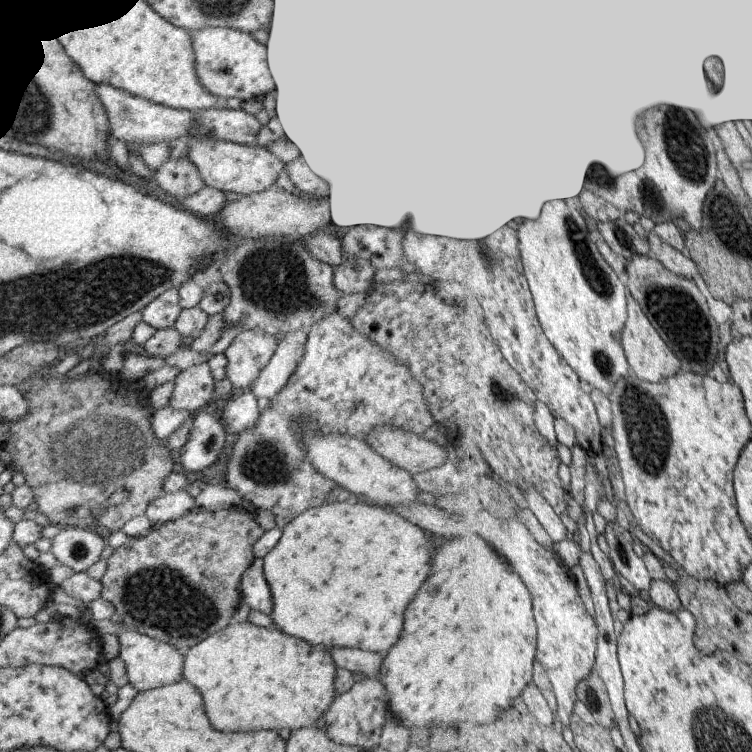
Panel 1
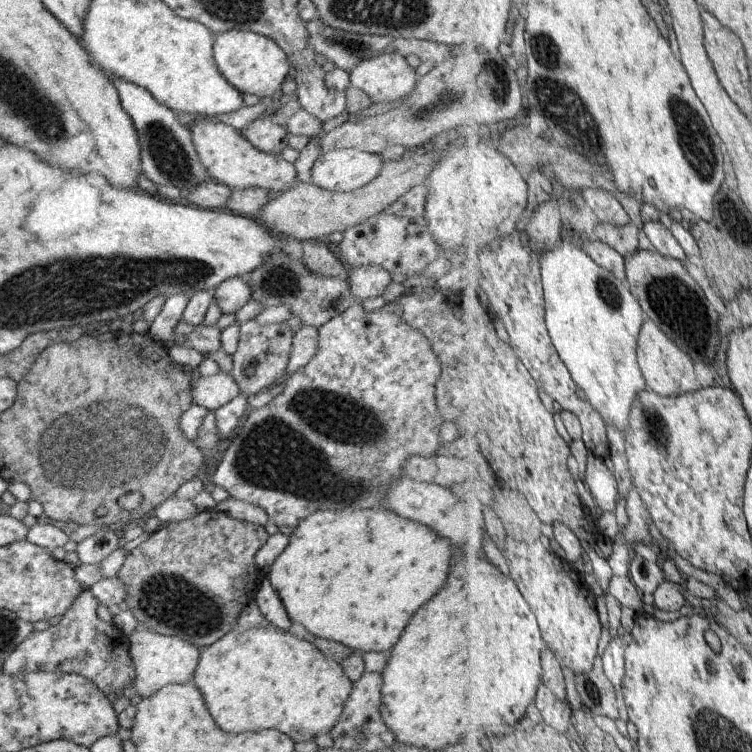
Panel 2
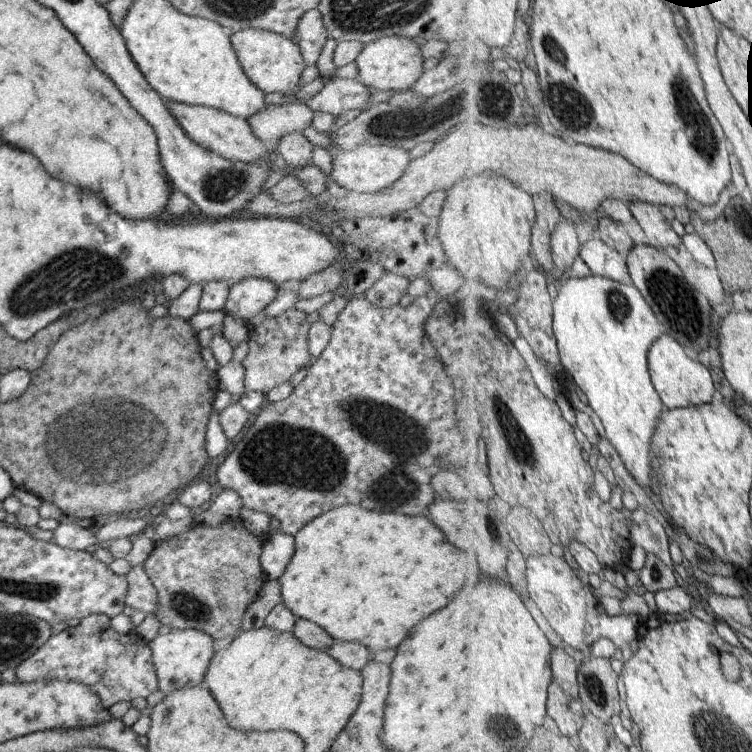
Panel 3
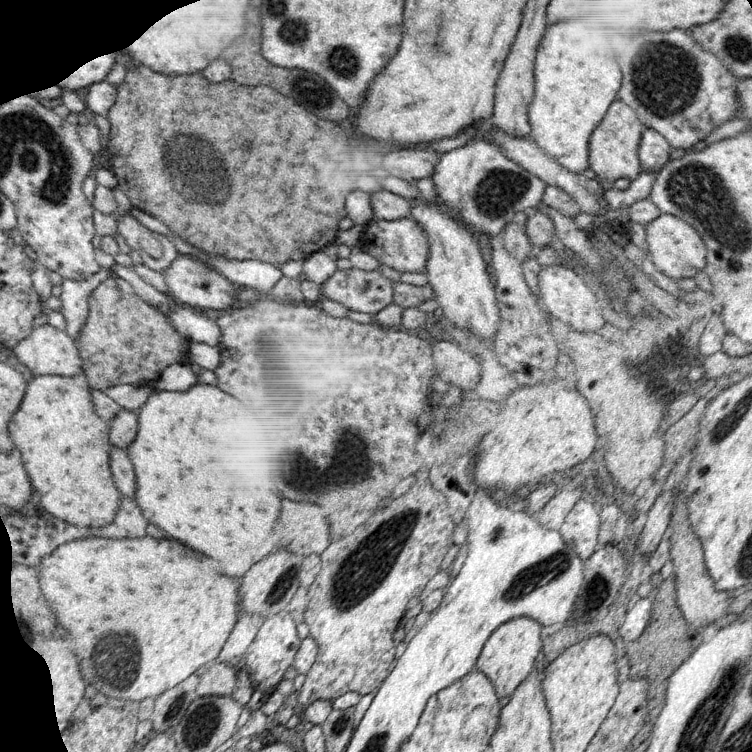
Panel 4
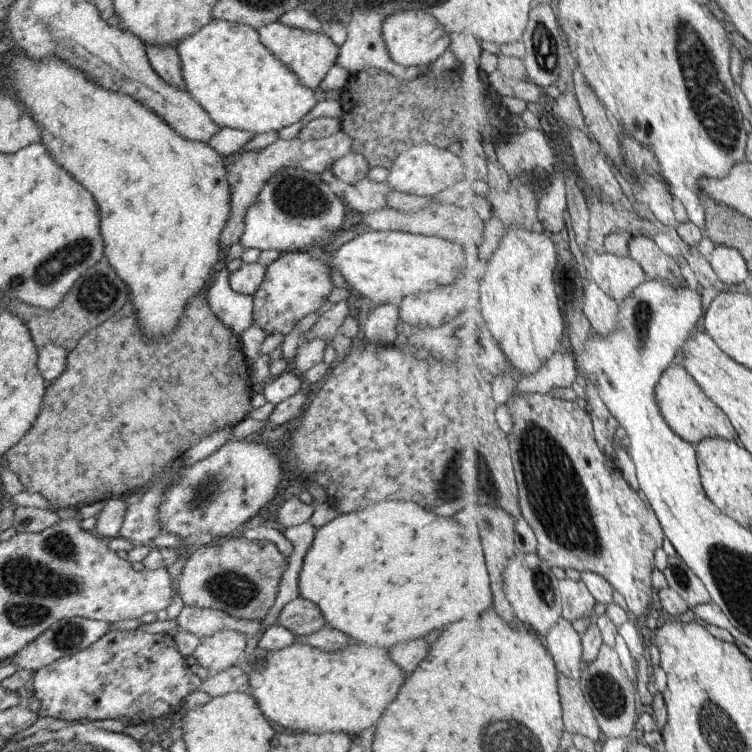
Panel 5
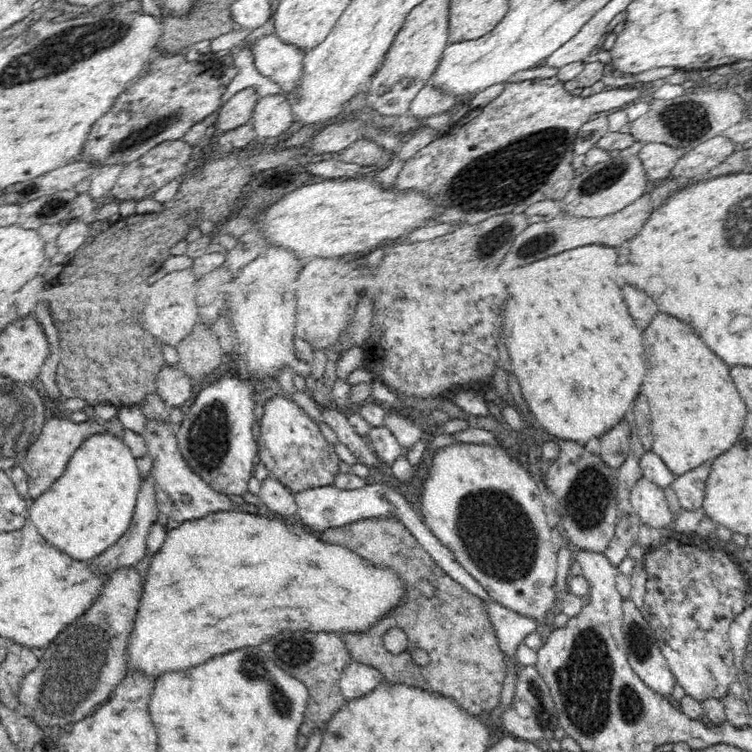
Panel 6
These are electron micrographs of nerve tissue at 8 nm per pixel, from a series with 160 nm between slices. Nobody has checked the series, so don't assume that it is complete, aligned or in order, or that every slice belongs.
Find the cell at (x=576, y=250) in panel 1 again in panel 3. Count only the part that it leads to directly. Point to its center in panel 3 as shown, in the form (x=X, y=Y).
(x=605, y=329)

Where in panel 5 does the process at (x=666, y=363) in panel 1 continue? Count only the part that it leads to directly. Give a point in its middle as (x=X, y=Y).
(x=686, y=408)

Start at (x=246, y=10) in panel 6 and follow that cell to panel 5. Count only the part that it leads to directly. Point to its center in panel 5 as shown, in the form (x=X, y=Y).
(x=729, y=265)

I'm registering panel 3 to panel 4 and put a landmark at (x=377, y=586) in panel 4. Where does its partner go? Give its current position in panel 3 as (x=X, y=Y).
(x=562, y=474)

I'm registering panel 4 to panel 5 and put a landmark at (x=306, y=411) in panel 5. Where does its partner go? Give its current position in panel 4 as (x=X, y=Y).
(x=312, y=331)

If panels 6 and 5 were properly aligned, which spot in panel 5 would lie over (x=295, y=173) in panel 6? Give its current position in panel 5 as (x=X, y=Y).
(x=582, y=303)

